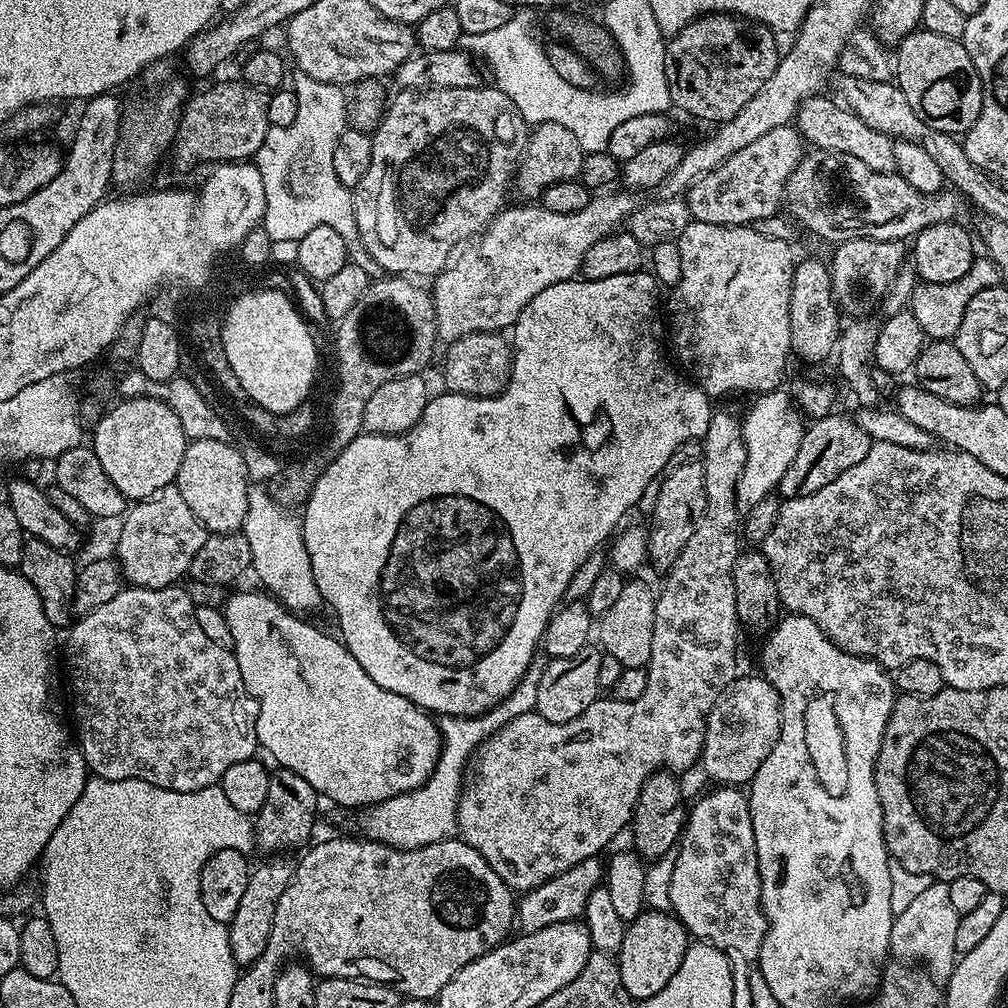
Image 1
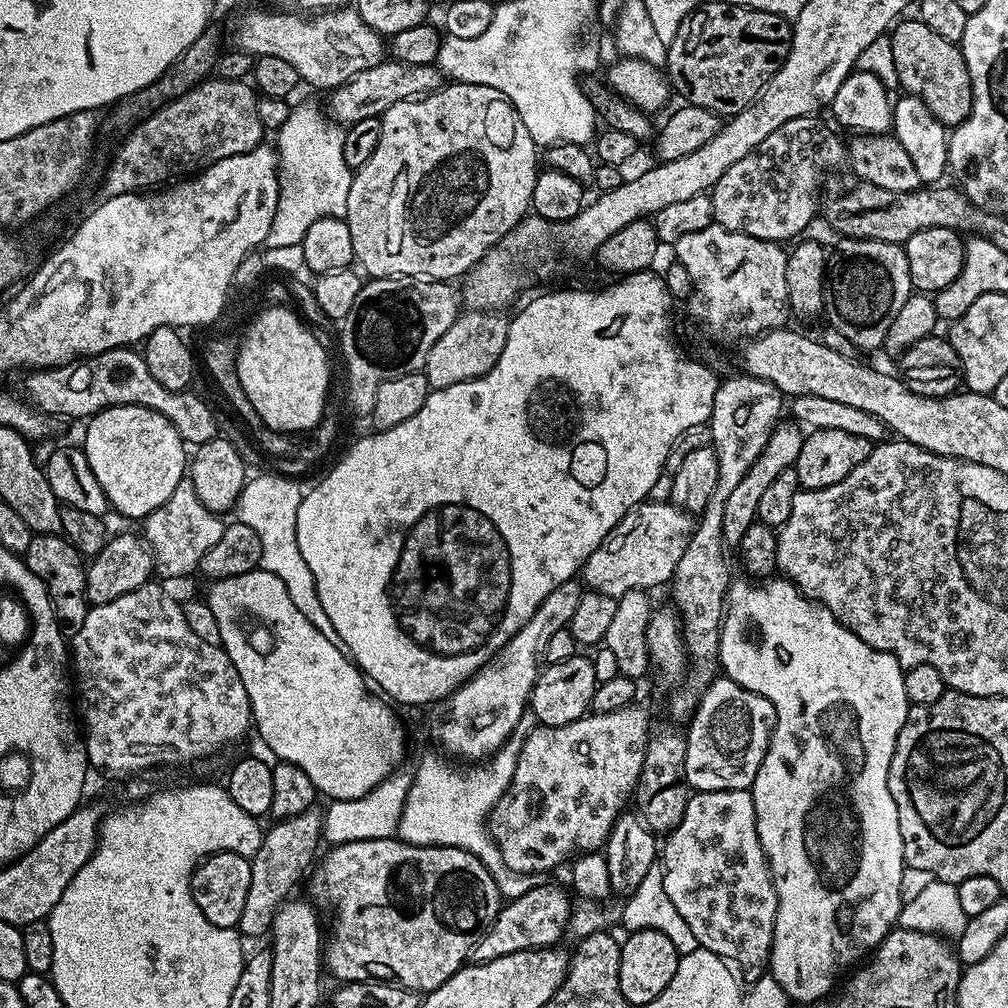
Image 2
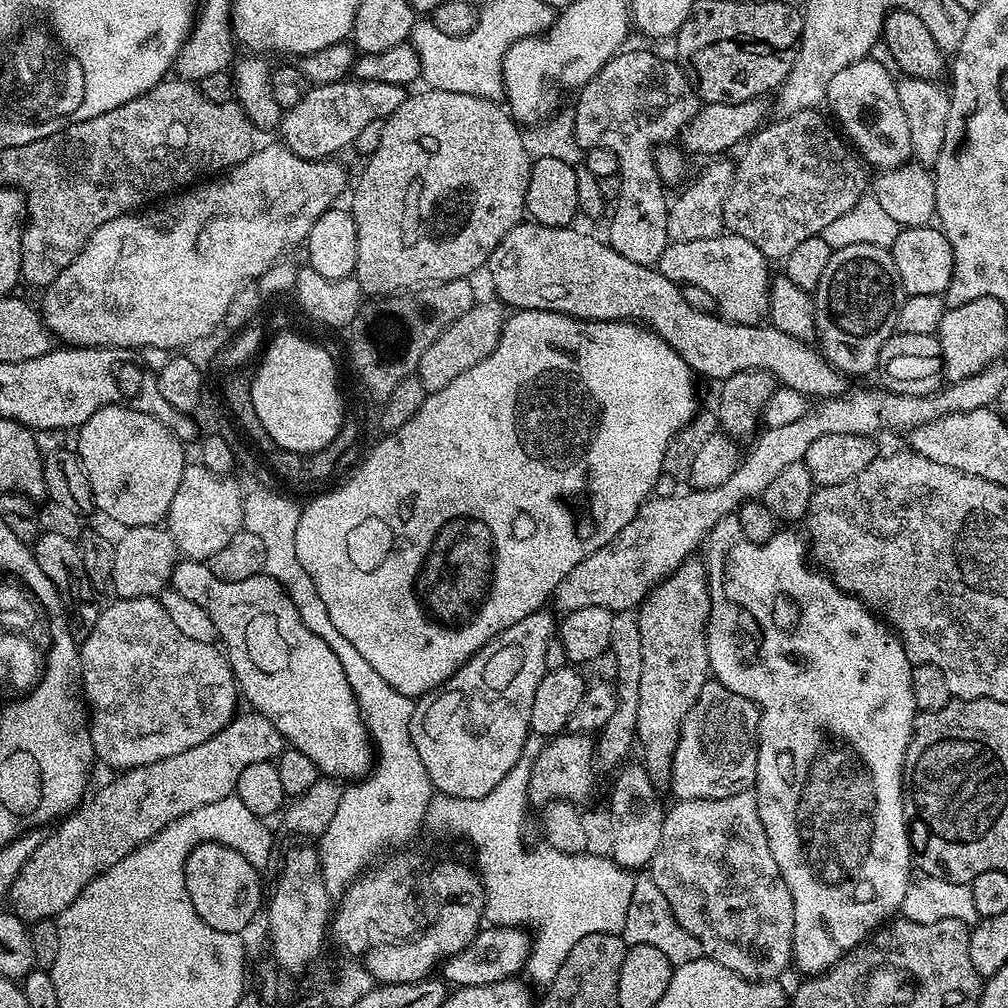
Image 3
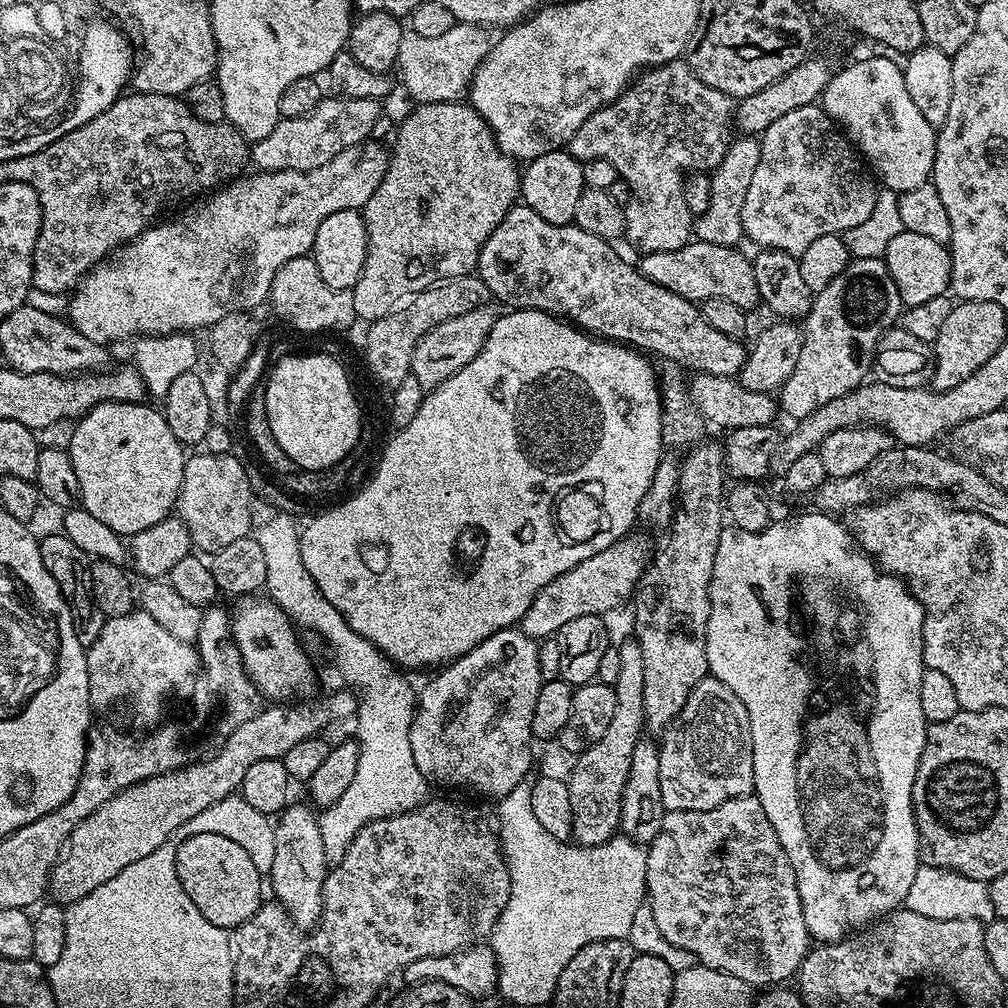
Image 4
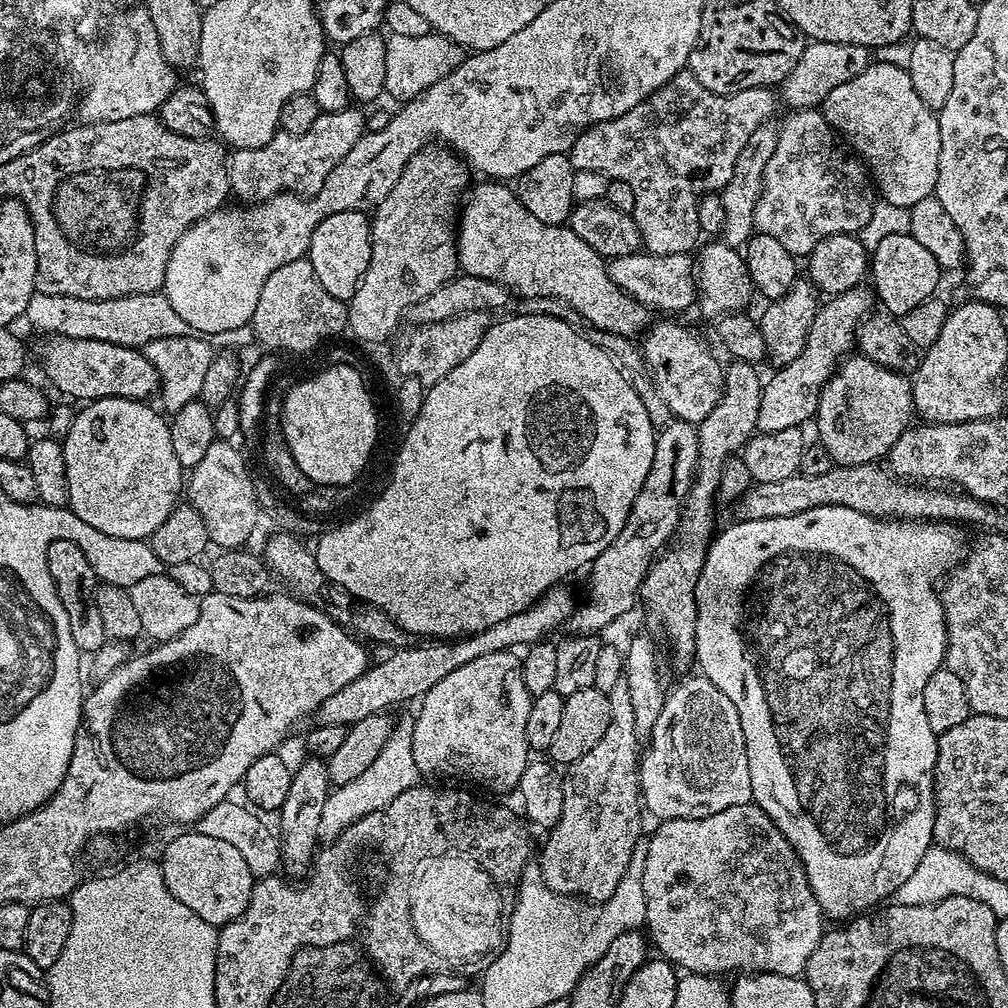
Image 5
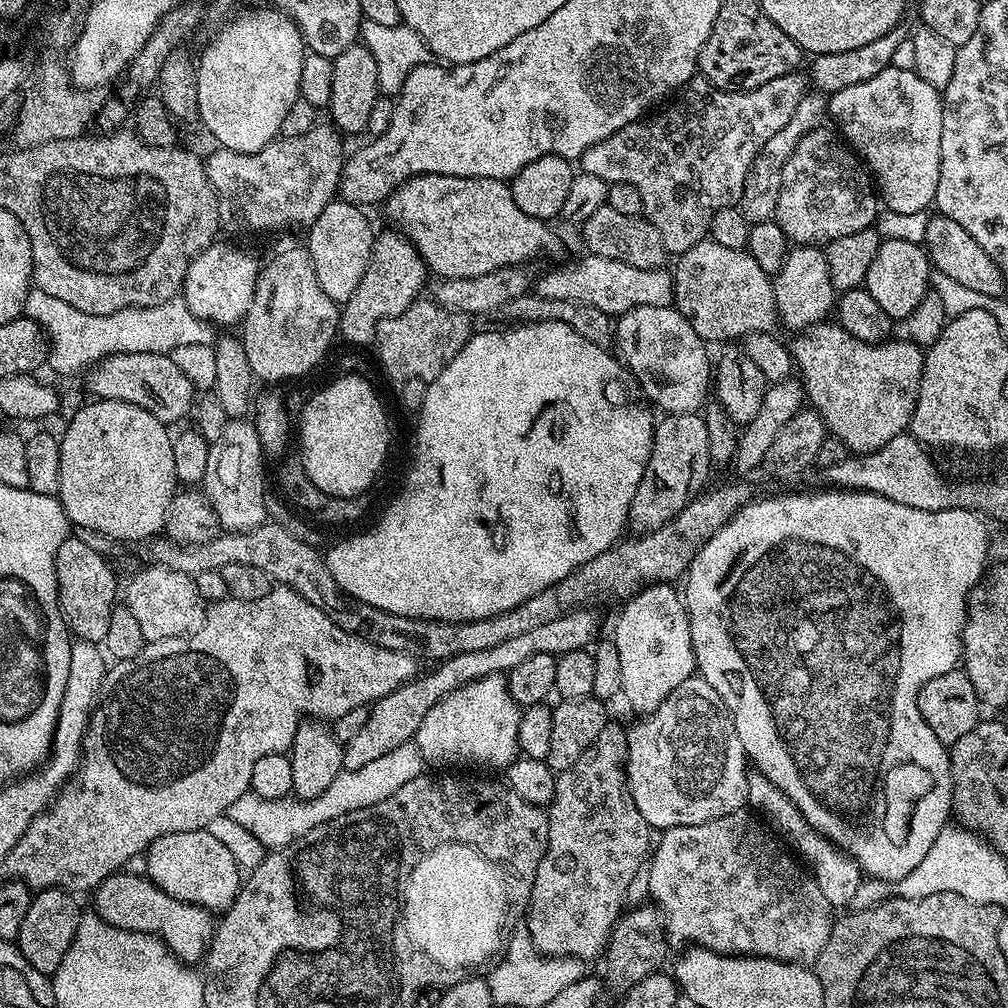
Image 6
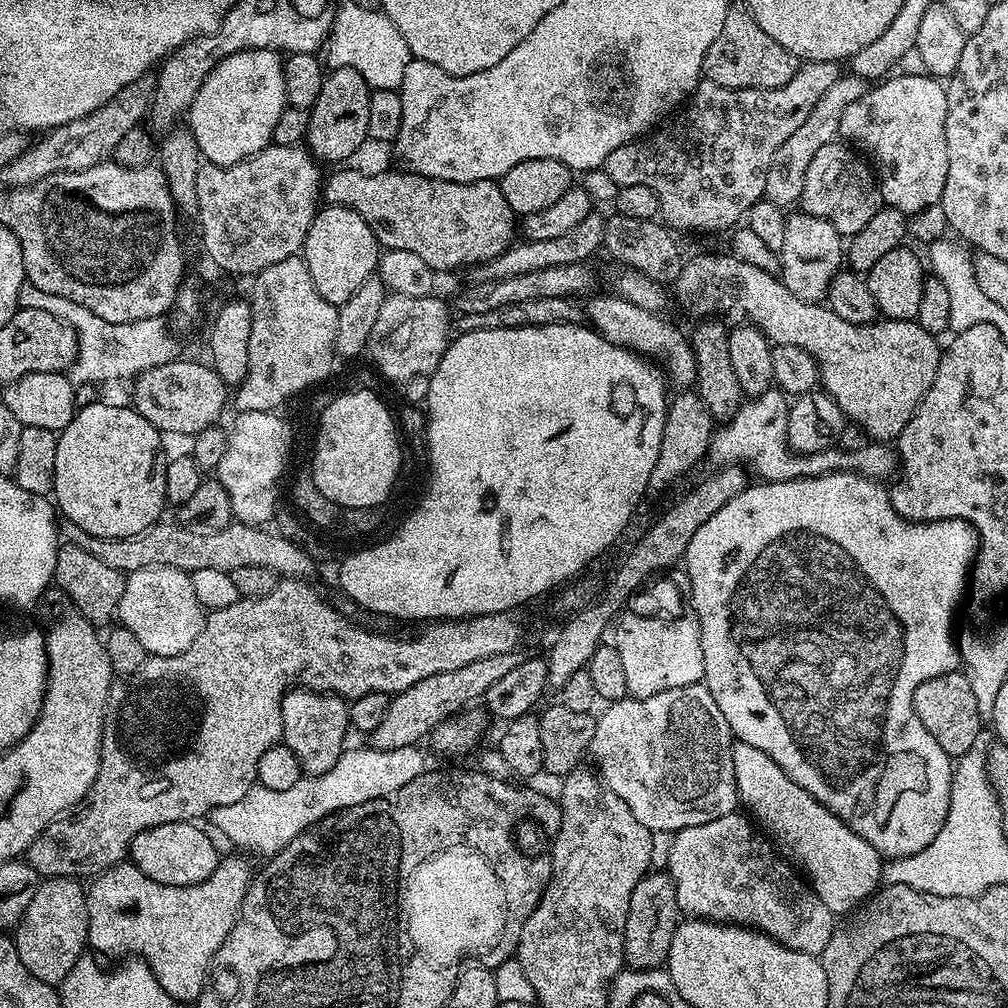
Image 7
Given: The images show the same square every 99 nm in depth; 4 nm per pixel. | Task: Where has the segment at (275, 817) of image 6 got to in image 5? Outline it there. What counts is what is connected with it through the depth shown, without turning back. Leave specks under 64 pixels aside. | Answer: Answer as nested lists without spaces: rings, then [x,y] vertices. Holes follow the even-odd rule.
[[[411,715],[404,716],[401,720],[397,719],[390,738],[386,738],[386,746],[382,746],[382,750],[378,750],[378,756],[374,758],[374,762],[370,762],[370,766],[366,766],[364,773],[358,774],[358,778],[354,778],[354,782],[346,782],[346,786],[333,787],[329,791],[326,807],[322,810],[321,841],[336,840],[338,834],[342,834],[342,830],[346,830],[346,826],[358,822],[358,818],[366,818],[366,814],[374,814],[378,810],[390,806],[390,802],[394,802],[394,798],[398,798],[398,794],[417,787],[421,783],[422,777],[418,767],[415,766],[413,757],[413,721]]]

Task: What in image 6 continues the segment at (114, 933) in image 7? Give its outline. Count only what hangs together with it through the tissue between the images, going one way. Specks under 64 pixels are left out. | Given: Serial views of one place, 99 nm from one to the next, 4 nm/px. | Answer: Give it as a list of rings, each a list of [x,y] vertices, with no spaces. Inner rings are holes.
[[[121,870],[115,876],[108,876],[95,888],[96,915],[101,916],[110,928],[122,932],[145,932],[156,936],[185,965],[192,966],[203,961],[208,945],[212,942],[213,913],[206,908],[199,908],[197,904],[187,904],[170,898],[170,894],[153,884],[147,875],[135,876],[128,871]]]

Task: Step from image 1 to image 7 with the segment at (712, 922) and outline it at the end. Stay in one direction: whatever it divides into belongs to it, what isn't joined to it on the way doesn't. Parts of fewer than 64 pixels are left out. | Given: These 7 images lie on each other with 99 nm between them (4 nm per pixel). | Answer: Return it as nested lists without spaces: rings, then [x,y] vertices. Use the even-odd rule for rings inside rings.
[[[739,811],[731,812],[722,818],[714,818],[714,822],[683,828],[671,840],[666,871],[672,877],[676,901],[685,917],[754,928],[757,932],[765,932],[782,946],[802,954],[819,957],[826,950],[826,942],[830,942],[834,927],[834,913],[822,906],[822,898],[814,894],[807,879],[761,835],[757,825],[747,815]]]

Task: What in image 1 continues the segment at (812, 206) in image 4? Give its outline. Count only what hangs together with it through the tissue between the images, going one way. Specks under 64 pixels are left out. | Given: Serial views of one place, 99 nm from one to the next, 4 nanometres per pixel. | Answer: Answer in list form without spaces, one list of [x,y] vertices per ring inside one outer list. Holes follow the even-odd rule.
[[[783,124],[770,134],[762,134],[746,150],[738,150],[722,166],[689,186],[686,199],[693,220],[751,226],[755,219],[777,215],[786,200],[788,180],[805,155],[806,141],[795,127]]]

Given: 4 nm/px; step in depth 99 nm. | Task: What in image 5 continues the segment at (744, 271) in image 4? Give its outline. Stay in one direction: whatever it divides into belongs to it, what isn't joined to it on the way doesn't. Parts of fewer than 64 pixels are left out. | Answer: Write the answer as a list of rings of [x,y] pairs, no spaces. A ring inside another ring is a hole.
[[[641,250],[634,254],[615,257],[608,264],[608,273],[622,291],[633,296],[636,301],[649,310],[658,308],[662,314],[674,314],[670,312],[680,312],[683,308],[693,307],[697,303],[697,273],[694,271],[694,260],[691,255],[666,254],[665,256],[655,256],[653,252]]]

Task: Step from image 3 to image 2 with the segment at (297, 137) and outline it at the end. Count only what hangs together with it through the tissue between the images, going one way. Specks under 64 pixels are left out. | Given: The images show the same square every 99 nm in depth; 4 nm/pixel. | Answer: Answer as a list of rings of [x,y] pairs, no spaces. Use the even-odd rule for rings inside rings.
[[[388,58],[378,66],[370,66],[370,70],[362,70],[341,88],[331,89],[329,96],[332,97],[329,98],[327,107],[337,125],[349,126],[366,118],[381,117],[386,110],[390,110],[390,106],[394,106],[394,102],[428,96],[440,87],[442,87],[442,73],[435,64],[410,66]]]

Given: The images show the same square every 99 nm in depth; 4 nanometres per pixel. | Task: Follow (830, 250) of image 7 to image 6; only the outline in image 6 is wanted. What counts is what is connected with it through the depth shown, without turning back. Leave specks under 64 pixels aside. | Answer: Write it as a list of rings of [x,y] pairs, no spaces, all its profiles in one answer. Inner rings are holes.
[[[797,244],[789,247],[780,272],[772,281],[779,323],[793,330],[805,330],[829,319],[837,303],[836,287],[830,282],[830,266],[826,266],[824,248],[814,244]]]

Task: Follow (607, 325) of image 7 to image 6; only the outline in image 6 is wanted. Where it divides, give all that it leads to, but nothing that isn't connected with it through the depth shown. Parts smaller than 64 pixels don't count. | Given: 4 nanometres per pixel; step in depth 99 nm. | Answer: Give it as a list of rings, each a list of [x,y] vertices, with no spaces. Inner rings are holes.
[[[671,305],[632,308],[617,319],[614,329],[614,342],[621,352],[621,361],[635,377],[645,397],[653,405],[658,404],[663,413],[697,413],[707,403],[712,386],[710,379],[714,374],[712,354],[707,350],[707,343],[678,309]]]

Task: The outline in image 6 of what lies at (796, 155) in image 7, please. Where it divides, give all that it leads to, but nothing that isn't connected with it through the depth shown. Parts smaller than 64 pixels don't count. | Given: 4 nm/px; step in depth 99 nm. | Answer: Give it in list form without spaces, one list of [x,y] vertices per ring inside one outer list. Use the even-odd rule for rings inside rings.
[[[805,94],[802,102],[794,110],[794,118],[786,122],[772,137],[760,148],[760,155],[752,164],[752,173],[744,183],[744,196],[739,202],[745,219],[749,225],[766,223],[771,221],[776,215],[778,206],[778,194],[782,186],[782,170],[790,158],[790,154],[798,146],[800,139],[808,132],[813,132],[815,128],[821,127],[828,110],[828,96],[824,94]]]

